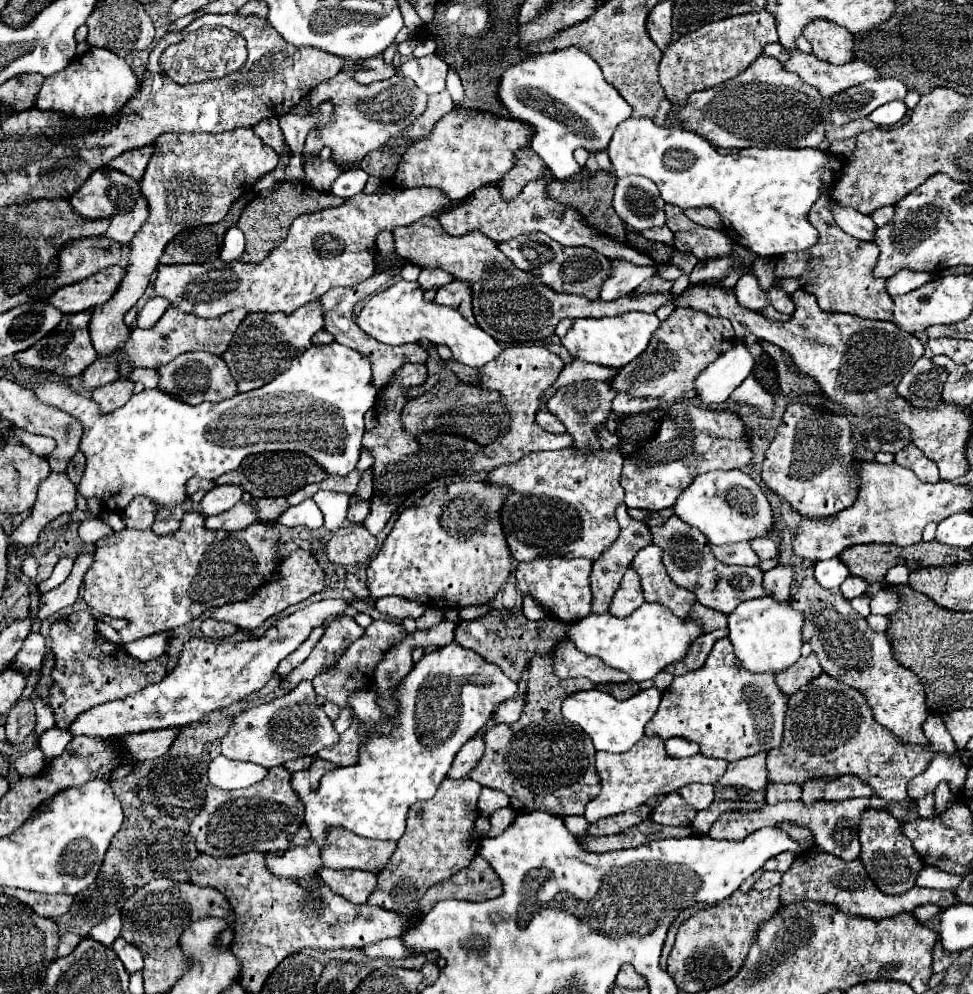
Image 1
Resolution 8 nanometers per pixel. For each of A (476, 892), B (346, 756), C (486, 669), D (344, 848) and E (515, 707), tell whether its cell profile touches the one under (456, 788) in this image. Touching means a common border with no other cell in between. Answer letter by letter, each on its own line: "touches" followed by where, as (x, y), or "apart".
A: touches (444, 880)
B: apart
C: touches (416, 802)
D: touches (389, 859)
E: apart

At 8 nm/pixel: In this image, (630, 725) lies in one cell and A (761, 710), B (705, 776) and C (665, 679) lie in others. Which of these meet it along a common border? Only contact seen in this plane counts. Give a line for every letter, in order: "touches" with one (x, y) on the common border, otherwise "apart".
A: touches (654, 714)
B: touches (621, 752)
C: touches (654, 687)

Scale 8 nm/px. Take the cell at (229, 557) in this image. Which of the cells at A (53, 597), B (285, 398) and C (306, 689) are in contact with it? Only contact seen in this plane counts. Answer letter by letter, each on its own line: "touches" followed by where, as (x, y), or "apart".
A: touches (88, 568)
B: touches (136, 497)
C: apart

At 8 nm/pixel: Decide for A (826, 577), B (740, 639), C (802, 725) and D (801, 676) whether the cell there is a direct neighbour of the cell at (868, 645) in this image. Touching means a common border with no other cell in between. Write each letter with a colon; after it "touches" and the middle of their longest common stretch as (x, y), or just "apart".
A: touches (819, 583)
B: touches (804, 618)
C: touches (875, 718)
D: touches (818, 661)

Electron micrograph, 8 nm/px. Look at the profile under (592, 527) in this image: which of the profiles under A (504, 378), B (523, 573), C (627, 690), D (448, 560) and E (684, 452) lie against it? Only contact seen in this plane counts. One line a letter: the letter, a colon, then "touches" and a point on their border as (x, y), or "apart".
A: touches (529, 453)
B: touches (557, 556)
C: apart
D: touches (501, 515)
E: touches (620, 482)

